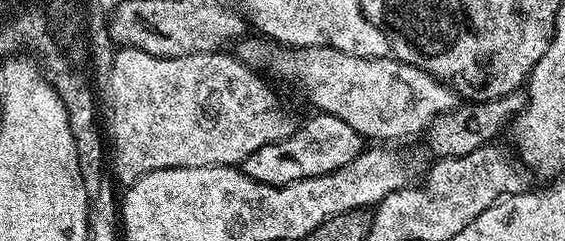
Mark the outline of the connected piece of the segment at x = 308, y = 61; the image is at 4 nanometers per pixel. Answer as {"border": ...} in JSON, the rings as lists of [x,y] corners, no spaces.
{"border":[[[245,36],[236,43],[235,57],[239,59],[245,66],[252,66],[254,68],[262,68],[261,66],[269,66],[270,70],[282,78],[285,82],[298,82],[299,85],[305,89],[305,94],[311,101],[317,105],[316,109],[323,114],[330,114],[331,116],[339,116],[339,120],[343,120],[343,124],[351,124],[351,128],[355,128],[355,132],[361,135],[362,139],[369,140],[369,138],[405,138],[408,134],[417,134],[428,131],[429,127],[433,125],[440,114],[446,114],[447,111],[454,109],[458,105],[459,98],[452,86],[441,82],[435,76],[431,76],[426,70],[415,68],[406,62],[398,62],[392,56],[384,58],[364,58],[363,56],[355,56],[348,54],[342,50],[336,50],[330,46],[287,46],[284,44],[274,44],[272,41],[266,40],[261,36]]]}

